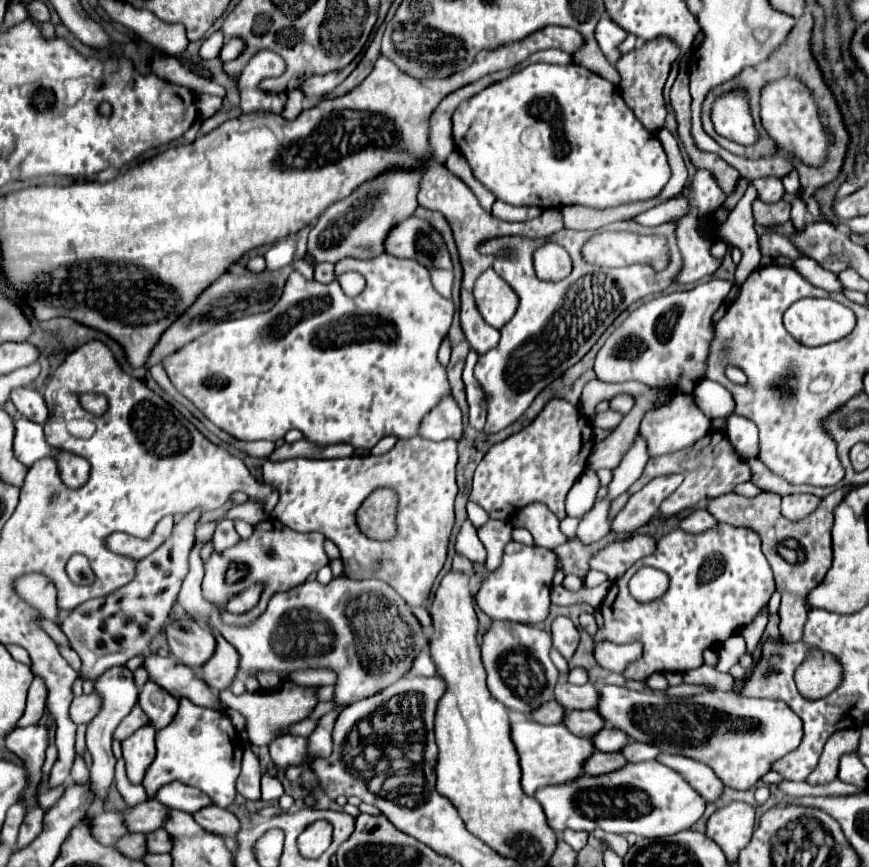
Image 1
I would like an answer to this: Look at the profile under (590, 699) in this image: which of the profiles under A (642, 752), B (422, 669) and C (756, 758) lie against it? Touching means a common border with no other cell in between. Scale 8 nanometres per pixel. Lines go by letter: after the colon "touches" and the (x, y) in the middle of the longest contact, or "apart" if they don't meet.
A: apart
B: apart
C: touches (599, 698)

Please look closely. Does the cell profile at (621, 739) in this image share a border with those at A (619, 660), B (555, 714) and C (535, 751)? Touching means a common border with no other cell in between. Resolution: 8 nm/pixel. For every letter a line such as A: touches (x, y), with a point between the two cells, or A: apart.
A: apart
B: apart
C: touches (593, 744)

